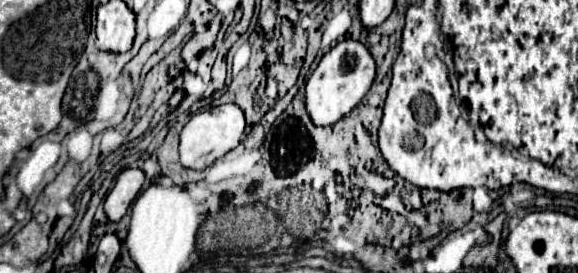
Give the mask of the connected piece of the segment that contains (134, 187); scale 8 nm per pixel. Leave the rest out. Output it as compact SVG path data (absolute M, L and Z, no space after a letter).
M125 169L119 173L115 187L105 197L105 213L111 221L119 221L129 205L137 199L145 181L145 173L141 169Z

